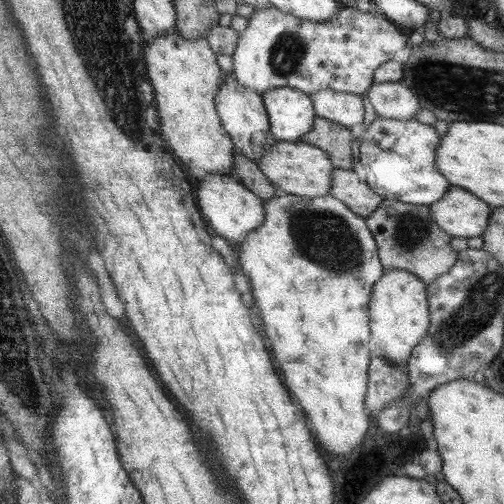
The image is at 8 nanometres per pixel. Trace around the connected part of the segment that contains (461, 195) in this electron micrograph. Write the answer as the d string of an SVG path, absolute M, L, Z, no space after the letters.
M449 187L440 201L431 206L433 218L451 237L475 238L483 236L493 207L464 188Z

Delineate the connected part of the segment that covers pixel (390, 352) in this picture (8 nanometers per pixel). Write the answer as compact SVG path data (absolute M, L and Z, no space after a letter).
M388 270L374 286L369 310L372 323L372 356L385 358L394 364L407 363L413 349L424 339L432 323L427 284L411 271Z

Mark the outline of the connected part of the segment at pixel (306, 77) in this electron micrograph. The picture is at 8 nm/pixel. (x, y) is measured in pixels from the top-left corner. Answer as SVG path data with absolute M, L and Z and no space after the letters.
M275 5L264 9L254 8L249 19L249 27L240 33L239 44L232 56L233 72L240 83L261 95L280 86L290 86L311 96L319 90L362 95L370 90L379 66L392 61L397 52L401 52L406 44L409 44L397 25L381 18L380 14L363 13L357 8L343 6L335 18L327 22L311 22L297 17L278 9Z

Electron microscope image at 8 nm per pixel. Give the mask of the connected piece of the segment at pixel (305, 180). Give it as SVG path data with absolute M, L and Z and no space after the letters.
M299 140L297 142L275 141L272 149L264 152L257 162L269 180L285 193L302 197L320 197L329 195L332 189L334 166L331 157L321 147Z

